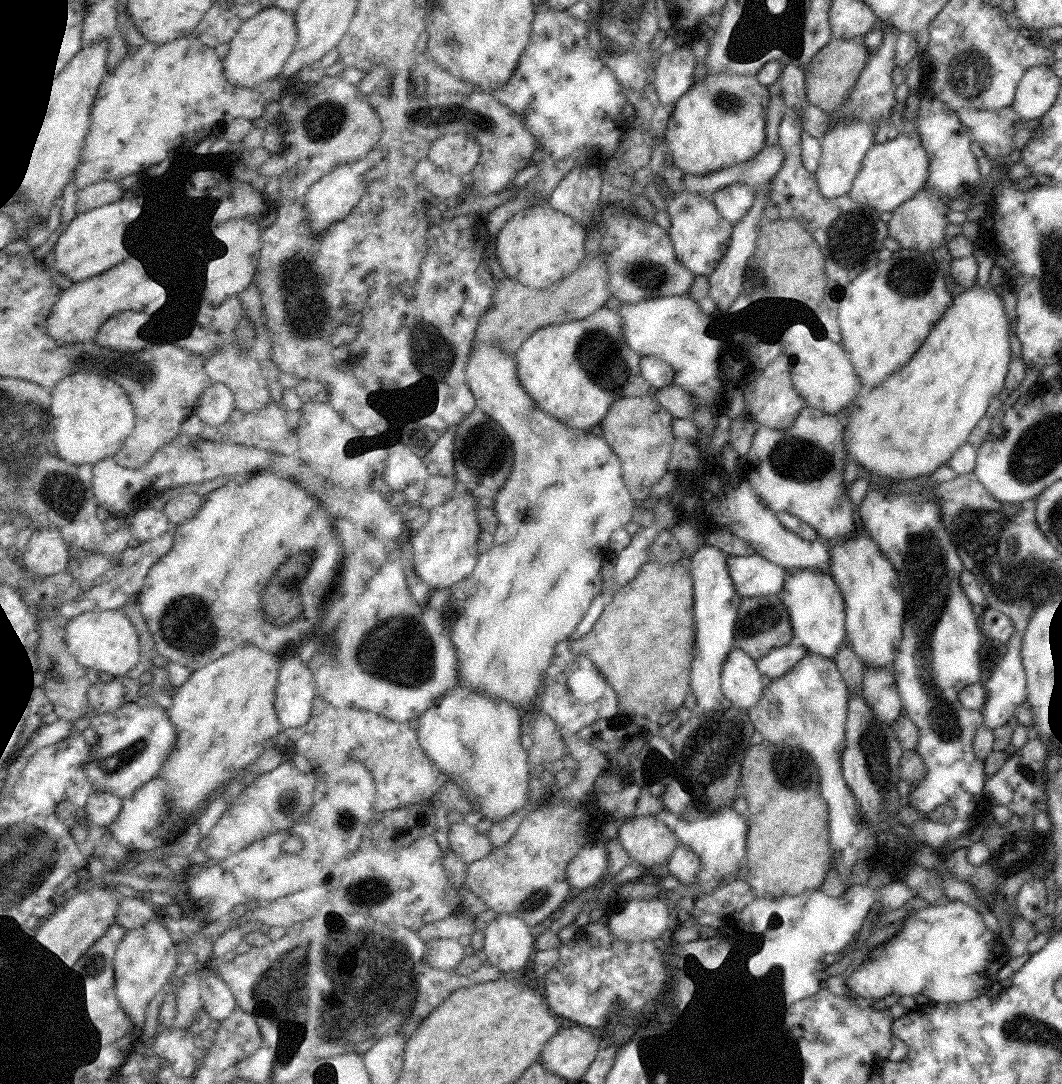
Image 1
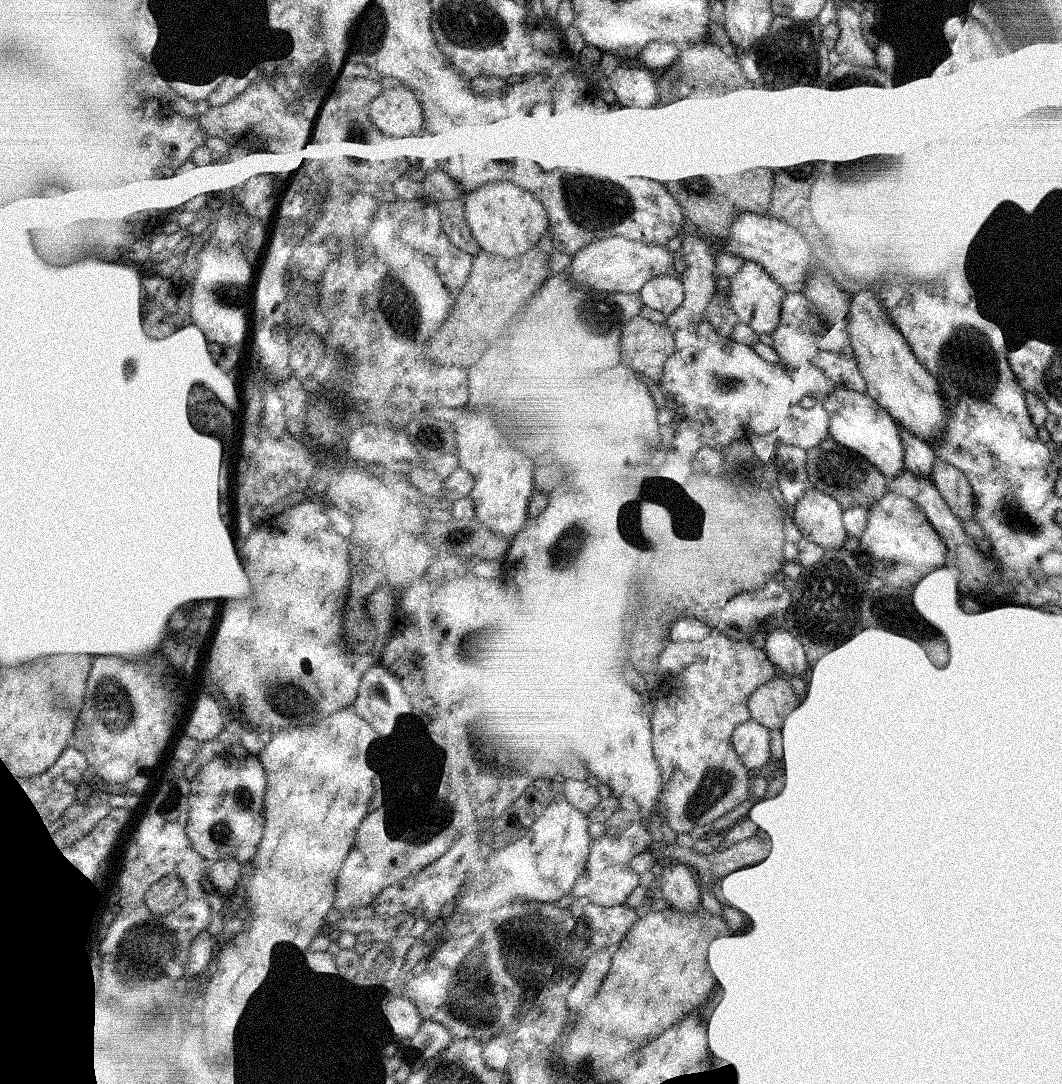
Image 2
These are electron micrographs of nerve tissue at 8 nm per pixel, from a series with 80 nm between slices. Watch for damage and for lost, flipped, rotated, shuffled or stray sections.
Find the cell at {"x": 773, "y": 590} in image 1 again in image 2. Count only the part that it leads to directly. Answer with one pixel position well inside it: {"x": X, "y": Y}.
{"x": 793, "y": 424}

